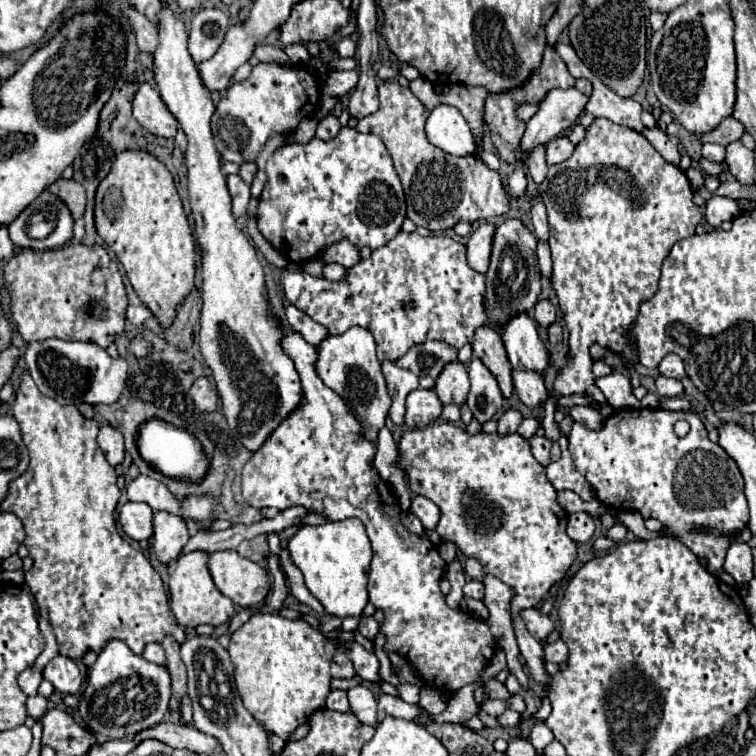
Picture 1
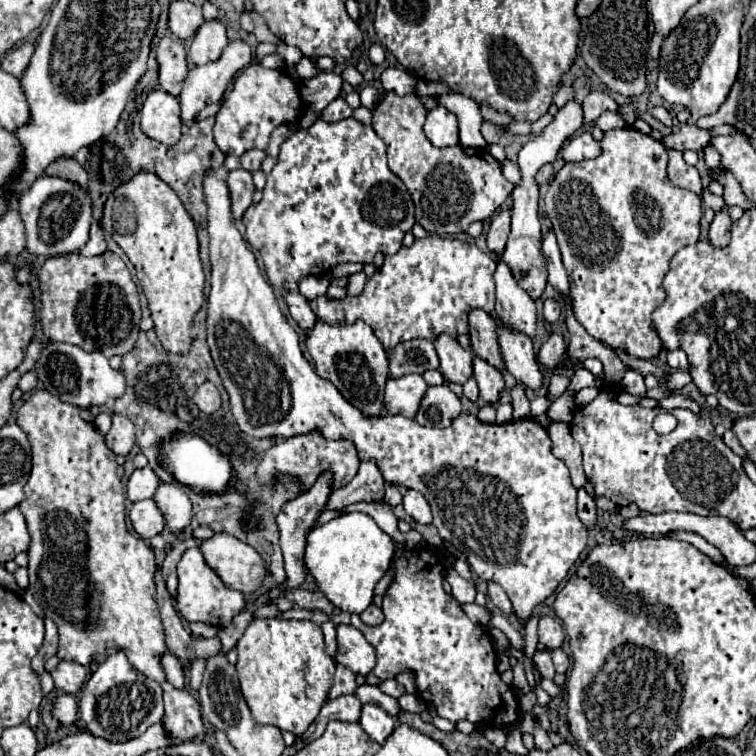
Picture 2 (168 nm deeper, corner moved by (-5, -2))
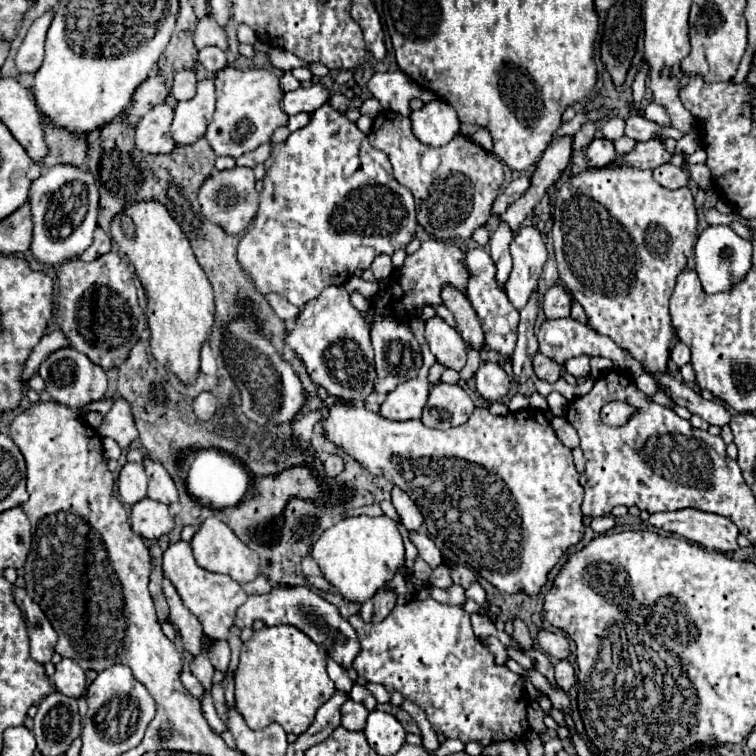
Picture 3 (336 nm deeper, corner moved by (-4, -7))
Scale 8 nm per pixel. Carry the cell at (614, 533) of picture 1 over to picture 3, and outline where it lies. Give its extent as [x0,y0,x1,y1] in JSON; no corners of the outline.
[650,508,738,552]

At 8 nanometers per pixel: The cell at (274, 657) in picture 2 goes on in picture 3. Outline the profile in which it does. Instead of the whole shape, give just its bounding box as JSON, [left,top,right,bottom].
[234,626,336,736]

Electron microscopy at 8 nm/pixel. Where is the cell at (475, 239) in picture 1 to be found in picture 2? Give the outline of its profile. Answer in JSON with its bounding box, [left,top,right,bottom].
[487,209,511,255]

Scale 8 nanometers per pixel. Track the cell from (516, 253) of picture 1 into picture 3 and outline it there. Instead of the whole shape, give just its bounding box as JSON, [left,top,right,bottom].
[504,228,546,310]

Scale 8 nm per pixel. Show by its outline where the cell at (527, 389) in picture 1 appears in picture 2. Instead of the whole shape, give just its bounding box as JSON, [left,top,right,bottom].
[499,325,543,389]

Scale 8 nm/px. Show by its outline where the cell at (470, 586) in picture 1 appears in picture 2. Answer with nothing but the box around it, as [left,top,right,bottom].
[445,569,477,603]

